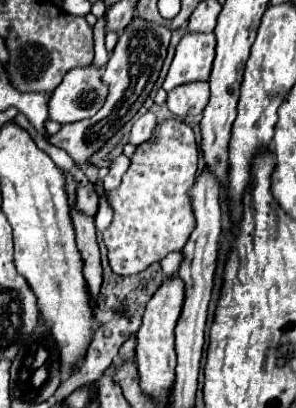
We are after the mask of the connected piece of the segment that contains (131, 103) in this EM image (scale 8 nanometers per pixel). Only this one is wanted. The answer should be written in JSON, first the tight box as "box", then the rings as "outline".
{"box":[50,17,172,165],"outline":[[[136,17],[124,29],[114,53],[110,55],[110,61],[102,73],[102,81],[106,81],[106,87],[108,87],[108,97],[104,101],[104,107],[94,117],[90,117],[86,121],[62,125],[62,129],[50,137],[50,143],[64,149],[78,165],[88,163],[90,157],[96,151],[100,151],[106,145],[106,141],[114,133],[118,133],[138,113],[142,103],[148,99],[148,95],[158,79],[158,73],[162,69],[162,63],[166,59],[166,47],[170,43],[170,35],[172,35],[172,31],[168,27],[154,25],[154,23],[148,23],[140,17]]]}

